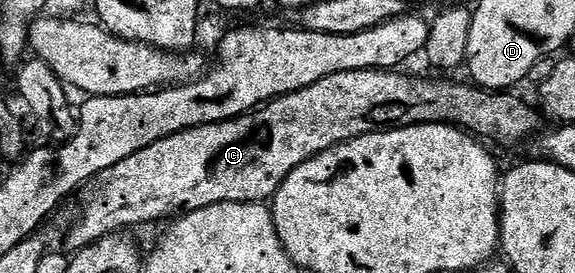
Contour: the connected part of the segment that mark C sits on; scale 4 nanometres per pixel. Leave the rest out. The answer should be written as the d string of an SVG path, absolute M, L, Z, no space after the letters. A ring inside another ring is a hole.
M357 70L345 74L329 74L329 78L321 78L321 82L313 82L313 86L305 86L305 90L278 96L271 103L256 108L254 112L246 112L235 120L190 128L169 138L161 138L161 142L153 142L153 146L137 150L137 154L129 154L125 162L117 162L117 166L97 177L98 183L94 185L95 193L87 204L87 213L68 230L62 247L74 254L88 248L90 244L96 244L101 238L127 230L123 228L151 224L166 216L196 212L221 202L261 204L270 201L285 178L289 178L297 166L309 162L309 158L374 132L388 132L390 128L451 124L454 128L471 133L480 141L496 140L499 144L519 144L540 131L540 109L534 103L526 104L519 96L511 96L515 94L510 91L488 90L471 82L453 84L449 78L414 80L401 73L399 70Z

